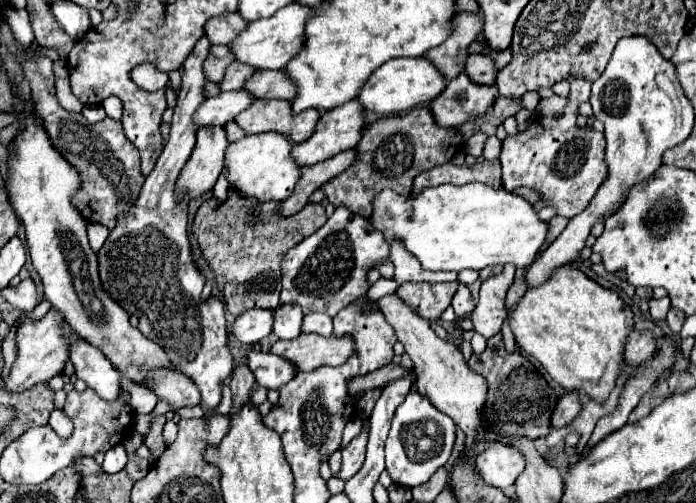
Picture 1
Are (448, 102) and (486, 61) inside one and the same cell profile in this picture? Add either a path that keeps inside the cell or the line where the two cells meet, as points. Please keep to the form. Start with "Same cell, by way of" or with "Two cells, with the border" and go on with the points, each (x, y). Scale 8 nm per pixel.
Two cells, with the border (464, 72), (467, 74), (467, 77), (470, 80), (472, 80), (472, 82), (475, 82), (477, 85), (495, 85)

